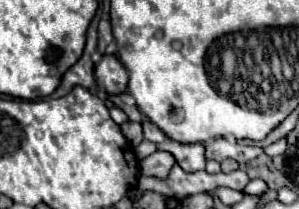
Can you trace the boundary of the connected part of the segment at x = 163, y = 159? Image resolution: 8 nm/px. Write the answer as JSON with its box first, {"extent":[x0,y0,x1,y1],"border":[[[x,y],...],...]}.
{"extent":[139,151,175,179],"border":[[[155,151],[149,157],[139,161],[139,171],[145,177],[157,177],[157,179],[165,179],[171,171],[171,167],[175,165],[175,159],[171,153],[165,151]]]}

